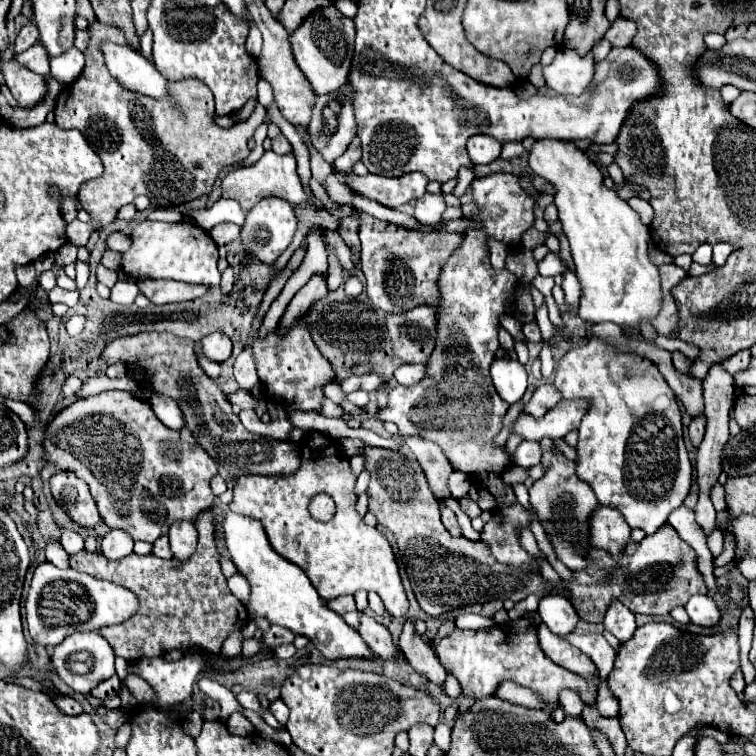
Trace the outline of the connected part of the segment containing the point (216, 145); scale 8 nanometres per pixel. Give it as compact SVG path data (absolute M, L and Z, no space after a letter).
M88 26L88 32L90 32L90 44L84 50L86 66L84 66L82 74L76 78L76 82L72 82L58 94L56 108L54 108L56 124L64 130L70 130L70 128L80 130L84 134L84 138L88 140L88 144L96 150L96 154L102 156L102 164L104 164L104 174L96 180L84 182L78 190L78 200L82 202L82 208L90 214L92 222L88 222L88 224L72 222L72 228L68 224L66 236L74 246L86 246L92 232L96 232L96 228L104 228L104 226L112 224L118 210L126 204L132 204L136 196L148 196L152 206L168 208L168 206L184 204L184 202L190 202L204 194L210 194L218 174L224 168L242 162L250 154L248 140L254 136L256 128L264 122L264 114L266 114L264 106L258 104L246 122L236 122L228 130L220 128L214 122L214 96L200 80L168 81L168 88L172 92L172 98L176 100L176 106L172 106L170 100L158 101L144 96L144 94L124 90L108 74L108 68L104 66L104 54L100 50L100 46L104 42L130 46L124 30L118 26Z

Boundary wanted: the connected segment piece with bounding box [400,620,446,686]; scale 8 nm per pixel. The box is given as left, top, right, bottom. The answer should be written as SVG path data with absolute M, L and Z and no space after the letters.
M406 620L406 624L404 624L404 630L400 634L400 648L416 672L426 674L432 682L442 686L442 682L446 678L446 670L444 670L438 654L432 650L432 646L426 644L422 640L422 636L418 636L412 620Z

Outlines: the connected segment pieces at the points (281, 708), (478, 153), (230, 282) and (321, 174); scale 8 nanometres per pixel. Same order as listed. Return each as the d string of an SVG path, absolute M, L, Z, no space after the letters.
M276 700L276 702L272 702L270 704L270 712L274 714L274 718L284 726L286 724L286 720L288 720L288 706L282 702L282 700Z
M484 134L472 136L466 144L466 150L474 164L490 164L500 156L500 144Z
M228 266L224 272L222 272L222 282L220 282L220 288L222 288L222 294L230 294L232 288L236 284L236 272L234 272L234 266Z
M312 145L308 147L308 150L310 152L310 168L312 177L322 186L324 186L325 179L333 173L333 167L332 165L328 164L320 156L320 154L318 154Z

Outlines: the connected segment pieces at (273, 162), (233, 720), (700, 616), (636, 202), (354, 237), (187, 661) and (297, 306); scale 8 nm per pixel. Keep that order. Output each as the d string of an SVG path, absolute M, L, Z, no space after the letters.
M272 150L264 152L264 156L250 168L236 168L232 172L228 172L222 180L222 198L232 198L232 200L238 200L240 206L248 212L252 206L256 206L260 200L264 198L270 198L270 196L276 196L276 198L282 198L286 202L290 202L292 206L296 204L302 204L304 200L307 200L307 195L302 190L302 184L300 184L300 178L296 174L296 156L294 154L276 154Z
M238 712L233 713L228 718L226 726L236 736L250 736L250 734L254 734L254 726L250 724L250 721L243 714Z
M694 594L688 600L686 612L690 620L698 626L714 626L720 620L720 610L716 602L710 596L702 596L702 594Z
M630 198L630 200L628 200L628 206L634 208L634 210L642 216L642 222L644 222L646 226L650 224L650 220L652 220L652 206L650 206L646 200L642 200L642 198Z
M353 208L350 216L344 218L340 222L340 226L338 226L340 236L344 238L344 242L348 246L354 246L356 254L360 254L360 240L358 240L358 224L360 224L360 220L358 218L360 218L358 210Z
M186 654L178 662L166 662L164 658L138 658L136 662L128 662L128 672L144 678L154 690L154 702L184 702L196 684L198 672L204 668L204 656Z
M313 275L308 281L306 286L302 286L296 296L292 298L292 302L288 304L282 320L280 320L280 326L278 326L278 334L286 334L294 322L298 322L302 318L302 312L308 310L308 306L318 300L318 298L324 297L328 293L327 281L320 275Z

